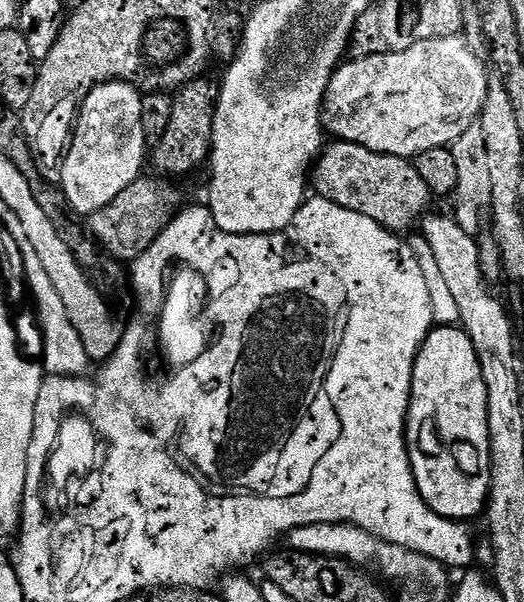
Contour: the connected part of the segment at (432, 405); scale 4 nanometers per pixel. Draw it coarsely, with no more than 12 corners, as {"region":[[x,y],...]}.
{"region":[[464,329],[415,359],[405,446],[433,513],[486,512],[487,383]]}

